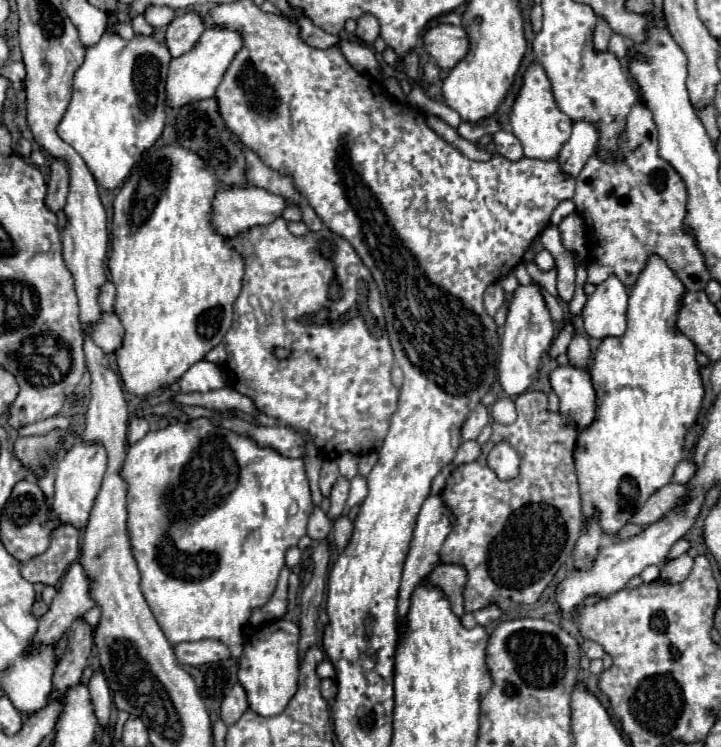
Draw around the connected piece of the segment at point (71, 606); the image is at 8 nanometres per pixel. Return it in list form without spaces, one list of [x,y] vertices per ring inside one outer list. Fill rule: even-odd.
[[[76,560],[68,568],[50,610],[40,618],[34,636],[36,646],[58,642],[60,636],[70,628],[70,624],[94,606],[94,600],[90,598],[90,588],[92,580],[84,572],[80,560]]]

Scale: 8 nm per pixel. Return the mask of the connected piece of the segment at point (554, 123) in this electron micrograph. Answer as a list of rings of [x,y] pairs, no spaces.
[[[532,64],[524,74],[524,84],[512,106],[510,126],[514,136],[522,142],[524,156],[534,160],[556,160],[560,148],[570,138],[572,120],[568,120],[568,116],[564,116],[564,112],[560,112],[560,108],[556,106],[548,76],[538,64]]]

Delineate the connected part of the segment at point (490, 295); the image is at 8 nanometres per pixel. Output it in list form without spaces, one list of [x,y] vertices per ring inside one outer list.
[[[498,282],[490,284],[490,286],[486,288],[486,294],[484,294],[484,308],[486,308],[486,312],[488,312],[490,316],[494,316],[496,310],[502,306],[502,302],[504,302],[504,290],[500,288]]]

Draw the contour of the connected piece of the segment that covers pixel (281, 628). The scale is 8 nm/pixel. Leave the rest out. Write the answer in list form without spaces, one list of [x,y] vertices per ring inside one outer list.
[[[284,618],[266,624],[252,632],[244,644],[244,654],[240,658],[238,682],[244,686],[250,702],[250,710],[260,716],[280,714],[290,698],[296,694],[298,686],[298,638],[300,628]]]

